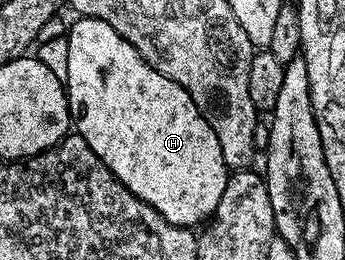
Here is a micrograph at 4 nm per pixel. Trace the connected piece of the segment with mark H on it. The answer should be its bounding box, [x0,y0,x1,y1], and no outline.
[64,16,228,229]

